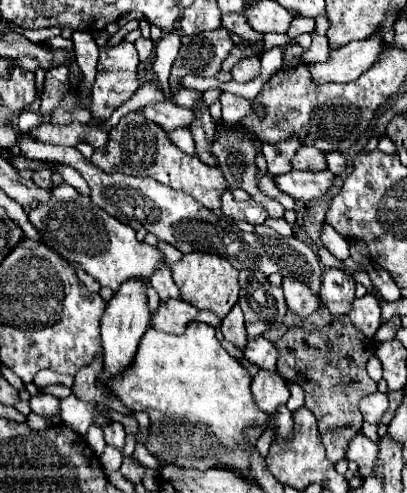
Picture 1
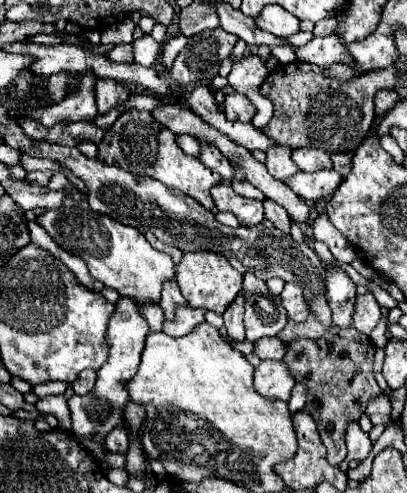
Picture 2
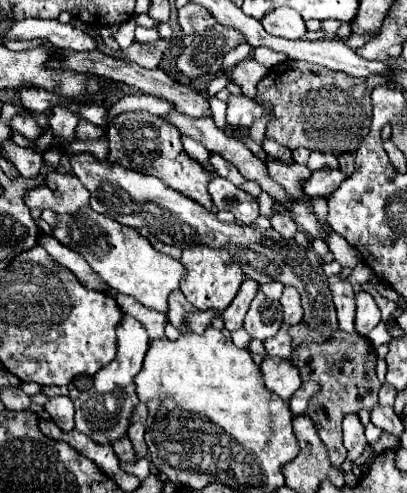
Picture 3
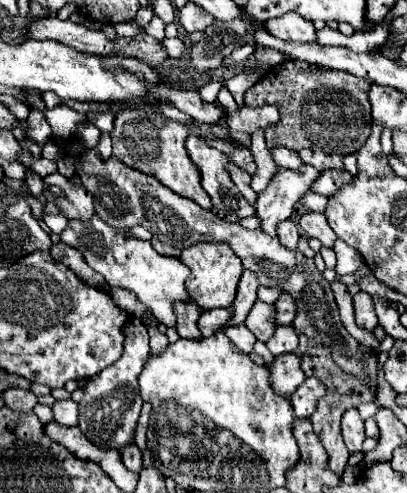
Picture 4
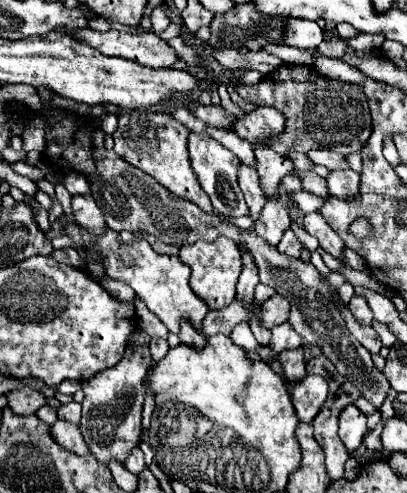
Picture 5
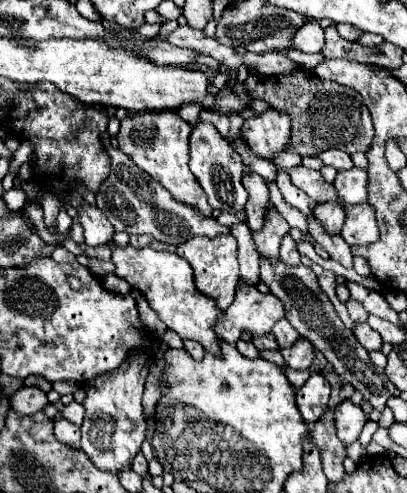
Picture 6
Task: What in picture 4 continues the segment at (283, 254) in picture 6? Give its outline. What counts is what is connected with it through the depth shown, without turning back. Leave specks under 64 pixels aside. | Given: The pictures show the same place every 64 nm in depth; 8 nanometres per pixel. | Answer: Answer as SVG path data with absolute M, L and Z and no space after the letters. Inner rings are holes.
M284 220L284 222L280 222L280 228L278 228L278 238L280 238L280 242L286 246L286 248L290 248L290 250L296 250L296 244L298 244L298 238L300 238L300 234L298 234L298 226L294 224L294 220Z

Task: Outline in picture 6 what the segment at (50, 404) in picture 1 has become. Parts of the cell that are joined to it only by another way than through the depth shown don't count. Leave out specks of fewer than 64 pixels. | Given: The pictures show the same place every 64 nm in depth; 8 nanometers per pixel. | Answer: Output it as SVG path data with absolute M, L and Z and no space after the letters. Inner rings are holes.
M70 402L70 404L62 410L62 416L64 416L66 420L70 420L72 424L80 426L80 424L82 424L82 418L84 418L84 406L78 404L78 402Z

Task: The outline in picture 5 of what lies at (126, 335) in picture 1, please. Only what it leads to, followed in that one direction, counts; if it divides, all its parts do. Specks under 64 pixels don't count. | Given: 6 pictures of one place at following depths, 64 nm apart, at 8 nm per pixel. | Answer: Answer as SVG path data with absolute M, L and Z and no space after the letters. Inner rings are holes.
M134 328L128 348L124 352L124 358L104 370L92 376L92 380L84 380L84 400L82 400L82 420L80 420L80 432L90 446L90 452L96 456L98 462L108 464L108 460L124 462L132 448L140 444L142 436L142 424L140 424L140 412L144 402L144 386L142 380L148 374L148 368L152 364L150 352L148 352L150 336L142 328Z

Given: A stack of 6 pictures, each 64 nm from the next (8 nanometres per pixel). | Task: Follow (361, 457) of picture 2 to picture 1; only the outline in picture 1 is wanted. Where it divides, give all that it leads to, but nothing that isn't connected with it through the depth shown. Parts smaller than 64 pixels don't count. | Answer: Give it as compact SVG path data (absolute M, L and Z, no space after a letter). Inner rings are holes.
M358 432L356 438L350 442L350 450L346 458L358 464L360 476L374 476L374 468L378 460L378 444L368 440L362 432Z

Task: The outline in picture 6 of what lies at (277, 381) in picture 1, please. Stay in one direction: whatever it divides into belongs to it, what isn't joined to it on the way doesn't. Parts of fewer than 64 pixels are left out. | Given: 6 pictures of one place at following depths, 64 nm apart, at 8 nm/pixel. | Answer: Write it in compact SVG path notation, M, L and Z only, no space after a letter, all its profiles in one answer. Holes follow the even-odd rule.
M298 340L294 346L284 348L282 356L284 356L288 368L292 368L292 370L306 370L312 364L314 348L312 348L312 344L308 340Z

